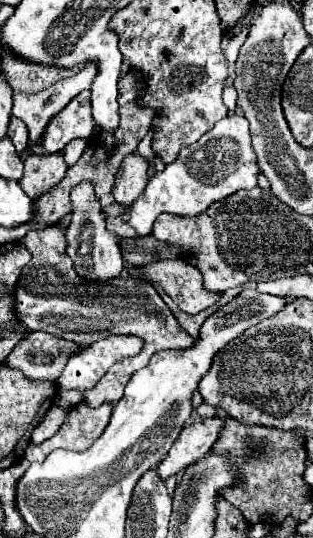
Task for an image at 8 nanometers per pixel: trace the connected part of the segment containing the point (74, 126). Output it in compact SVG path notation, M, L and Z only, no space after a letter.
M89 90L75 96L47 126L43 136L43 148L49 152L61 152L75 138L93 138L99 132L97 122L91 116Z

